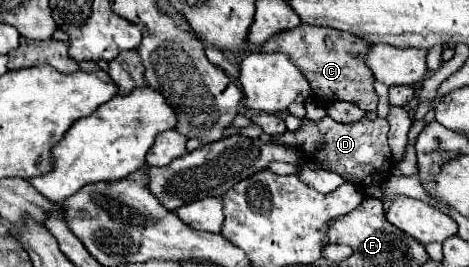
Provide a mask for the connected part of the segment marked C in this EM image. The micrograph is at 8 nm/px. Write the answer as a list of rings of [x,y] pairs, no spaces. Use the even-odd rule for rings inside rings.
[[[300,23],[294,29],[276,33],[260,47],[262,53],[288,53],[294,65],[298,65],[298,69],[310,81],[310,87],[318,99],[352,101],[366,111],[376,111],[378,95],[374,91],[374,75],[362,61],[362,53],[366,53],[366,49],[368,45],[352,33],[342,33],[330,27],[314,27],[308,23]]]

